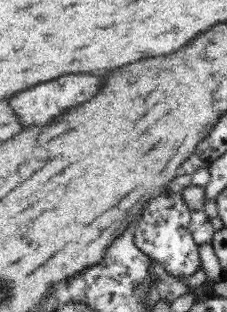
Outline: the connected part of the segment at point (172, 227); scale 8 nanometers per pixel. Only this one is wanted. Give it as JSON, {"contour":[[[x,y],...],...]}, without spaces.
{"contour":[[[163,191],[150,200],[136,219],[134,235],[136,246],[158,262],[166,274],[174,278],[189,278],[200,269],[199,245],[189,228],[191,210],[182,200],[180,192]]]}

